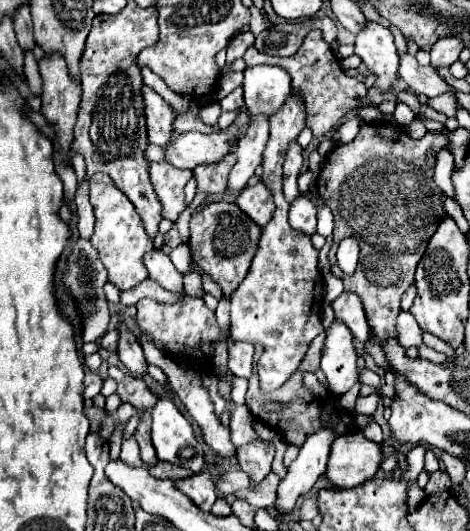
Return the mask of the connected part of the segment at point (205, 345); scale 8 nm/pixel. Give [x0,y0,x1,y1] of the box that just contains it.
[136,298,220,362]

